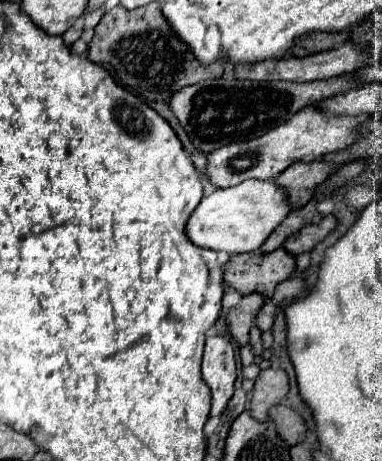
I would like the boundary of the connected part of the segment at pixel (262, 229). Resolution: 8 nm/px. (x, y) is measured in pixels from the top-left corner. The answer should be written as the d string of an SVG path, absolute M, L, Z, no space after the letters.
M250 179L236 187L216 189L212 195L204 197L188 219L186 235L190 241L204 249L226 251L230 255L250 253L266 241L266 237L280 225L288 211L288 199L282 187L272 181Z

